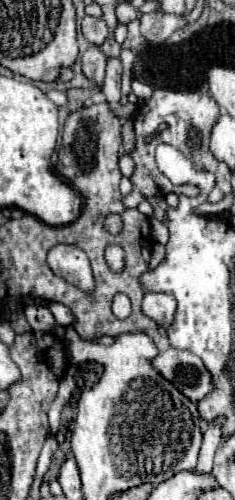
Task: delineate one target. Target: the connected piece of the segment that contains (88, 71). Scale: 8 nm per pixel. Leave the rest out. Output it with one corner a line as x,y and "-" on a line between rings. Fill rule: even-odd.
91,45
85,53
83,53
83,73
89,77
89,81
93,81
95,85
103,83
103,75
105,75
105,55
101,51
99,45

